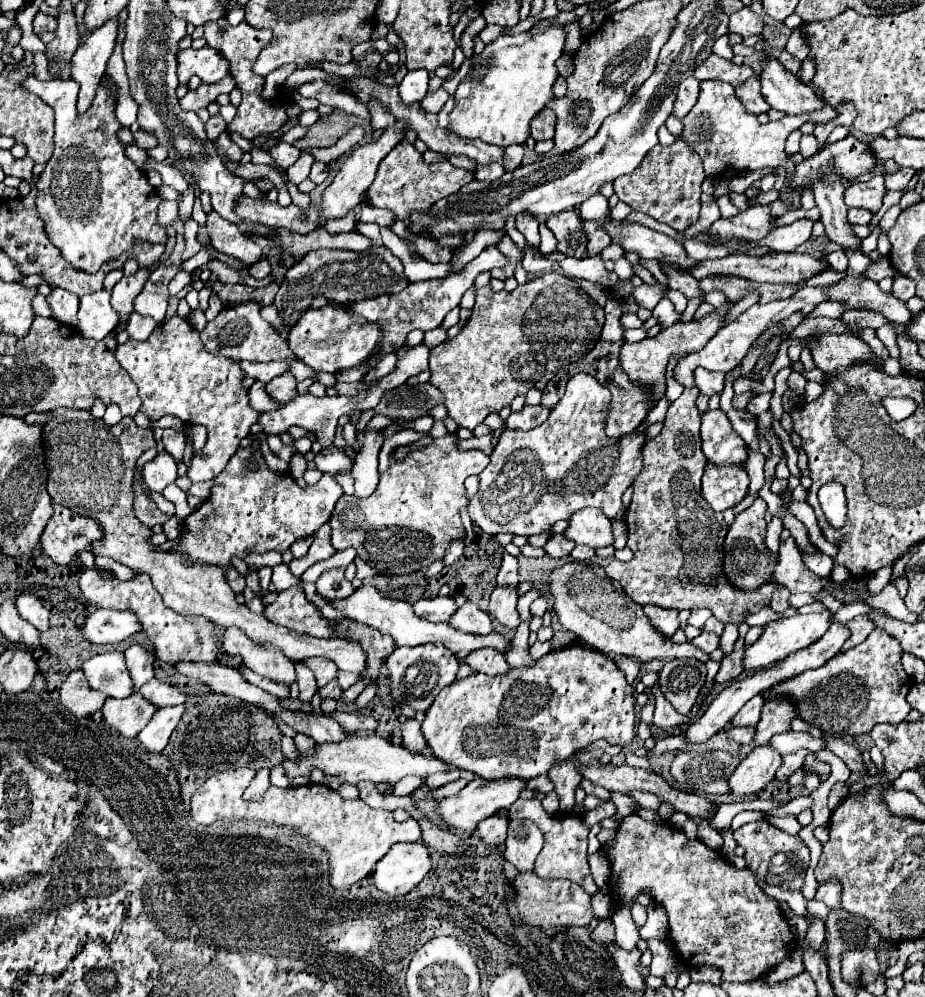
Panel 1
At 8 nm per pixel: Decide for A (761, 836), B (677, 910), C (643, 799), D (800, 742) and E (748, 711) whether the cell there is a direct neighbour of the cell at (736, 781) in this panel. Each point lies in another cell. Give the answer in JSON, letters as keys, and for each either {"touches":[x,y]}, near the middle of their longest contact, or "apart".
{"A":"apart","B":"apart","C":"apart","D":{"touches":[774,750]},"E":"apart"}

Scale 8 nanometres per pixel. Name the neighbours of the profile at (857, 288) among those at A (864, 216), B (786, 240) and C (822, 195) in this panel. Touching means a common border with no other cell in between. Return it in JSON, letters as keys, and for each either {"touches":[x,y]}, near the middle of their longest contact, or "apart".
{"A":"apart","B":"apart","C":{"touches":[852,249]}}

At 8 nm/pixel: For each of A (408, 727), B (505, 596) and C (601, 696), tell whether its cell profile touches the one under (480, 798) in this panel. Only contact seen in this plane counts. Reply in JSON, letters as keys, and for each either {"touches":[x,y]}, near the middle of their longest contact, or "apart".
{"A":"apart","B":"apart","C":{"touches":[501,778]}}

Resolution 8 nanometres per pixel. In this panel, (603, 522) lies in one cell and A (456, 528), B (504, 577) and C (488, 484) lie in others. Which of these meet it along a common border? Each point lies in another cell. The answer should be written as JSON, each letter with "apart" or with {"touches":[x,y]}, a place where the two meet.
{"A":"apart","B":"apart","C":{"touches":[596,509]}}

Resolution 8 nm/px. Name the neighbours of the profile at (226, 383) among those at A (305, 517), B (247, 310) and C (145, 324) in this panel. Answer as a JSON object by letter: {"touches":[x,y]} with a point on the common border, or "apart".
{"A":{"touches":[225,465]},"B":{"touches":[215,353]},"C":{"touches":[147,337]}}

